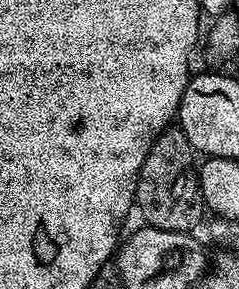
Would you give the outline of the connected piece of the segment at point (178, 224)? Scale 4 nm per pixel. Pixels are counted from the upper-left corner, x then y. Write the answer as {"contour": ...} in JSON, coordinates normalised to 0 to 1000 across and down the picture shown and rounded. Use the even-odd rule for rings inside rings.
{"contour":[[[707,439],[644,488],[598,585],[573,616],[565,709],[590,730],[619,782],[682,792],[686,803],[812,803],[841,765],[858,713],[841,647],[824,626],[824,585],[808,547],[816,526],[749,439]]]}

